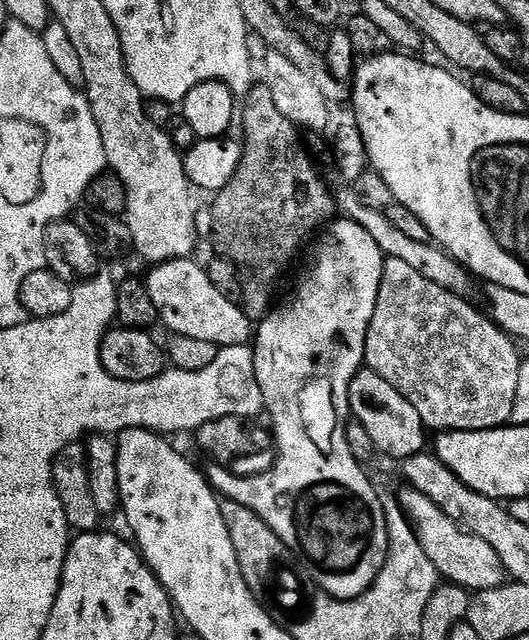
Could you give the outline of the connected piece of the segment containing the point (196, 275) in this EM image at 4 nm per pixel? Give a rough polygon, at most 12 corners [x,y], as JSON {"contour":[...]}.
{"contour":[[196,259],[146,276],[169,334],[248,345],[254,329]]}

